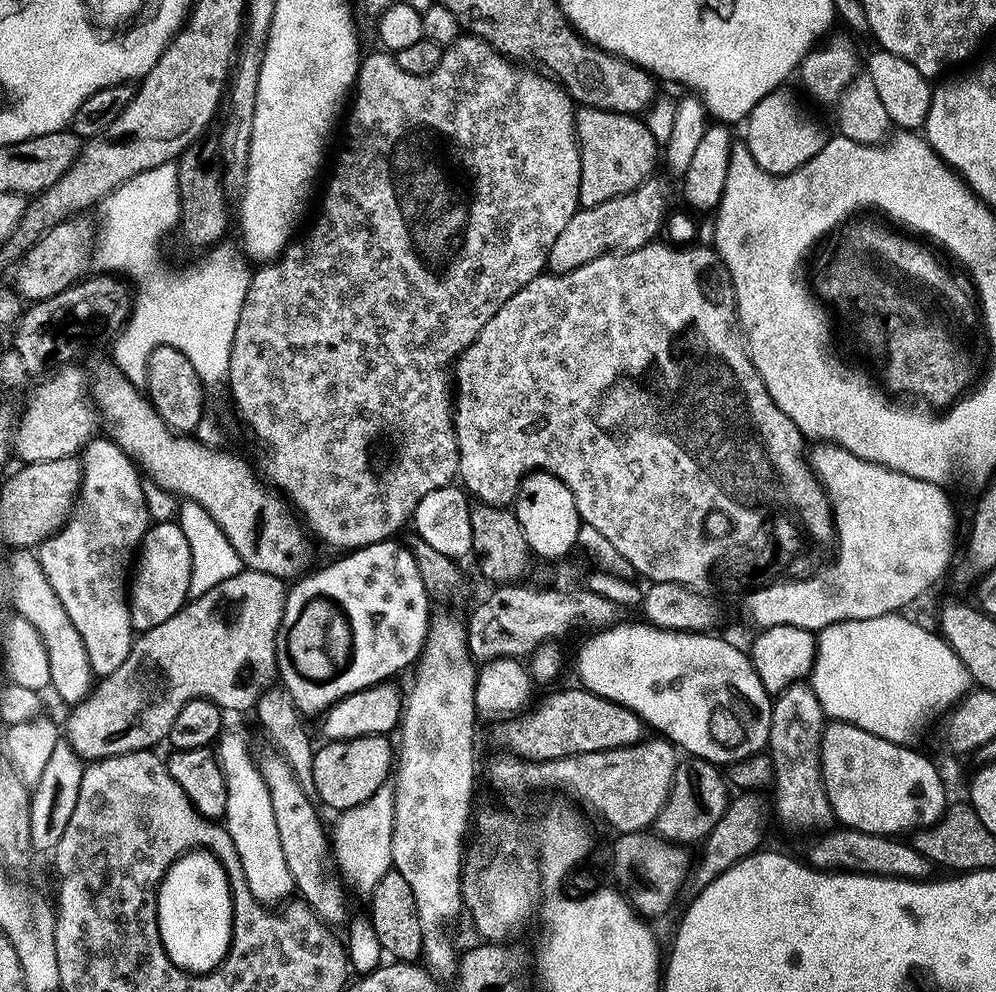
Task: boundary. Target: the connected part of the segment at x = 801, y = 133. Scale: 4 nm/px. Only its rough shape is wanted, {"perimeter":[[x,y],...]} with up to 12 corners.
{"perimeter":[[784,86],[746,118],[754,162],[785,176],[830,139]]}

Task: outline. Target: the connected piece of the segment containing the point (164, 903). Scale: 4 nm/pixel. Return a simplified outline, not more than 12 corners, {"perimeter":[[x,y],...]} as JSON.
{"perimeter":[[189,850],[156,889],[177,969],[209,975],[232,940],[224,865]]}

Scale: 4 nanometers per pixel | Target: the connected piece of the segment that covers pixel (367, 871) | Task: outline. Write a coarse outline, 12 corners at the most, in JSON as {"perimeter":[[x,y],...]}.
{"perimeter":[[393,789],[343,809],[330,852],[363,898],[392,868]]}

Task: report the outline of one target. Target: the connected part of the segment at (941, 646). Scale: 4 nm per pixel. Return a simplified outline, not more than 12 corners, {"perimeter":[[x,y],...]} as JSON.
{"perimeter":[[904,614],[816,641],[825,717],[895,744],[970,691],[943,636]]}

